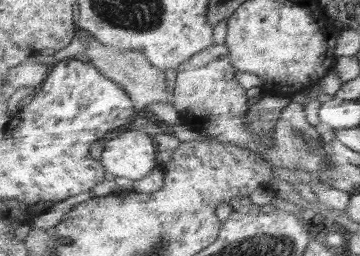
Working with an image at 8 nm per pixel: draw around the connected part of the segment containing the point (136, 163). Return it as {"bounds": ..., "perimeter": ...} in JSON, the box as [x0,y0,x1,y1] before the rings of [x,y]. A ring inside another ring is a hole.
{"bounds":[101,130,162,179],"perimeter":[[[129,130],[111,138],[101,154],[101,163],[113,176],[143,179],[162,163],[157,159],[155,137],[140,130]]]}

